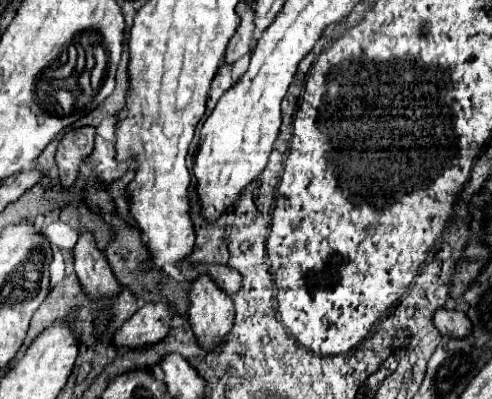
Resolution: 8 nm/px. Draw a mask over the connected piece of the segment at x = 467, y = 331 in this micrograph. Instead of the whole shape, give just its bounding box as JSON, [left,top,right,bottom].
[434,308,472,338]

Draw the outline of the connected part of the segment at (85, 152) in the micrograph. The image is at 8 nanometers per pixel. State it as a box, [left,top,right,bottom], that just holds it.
[56,126,96,190]

